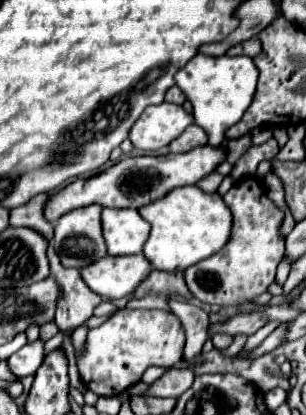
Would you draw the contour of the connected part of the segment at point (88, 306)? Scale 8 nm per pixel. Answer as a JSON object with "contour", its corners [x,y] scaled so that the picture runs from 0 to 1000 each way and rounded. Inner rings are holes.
{"contour":[[[157,595],[157,624],[163,663],[183,672],[196,692],[176,773],[196,798],[235,798],[301,764],[301,749],[333,725],[333,716],[288,696],[255,648],[222,648],[196,634],[176,595]]]}

